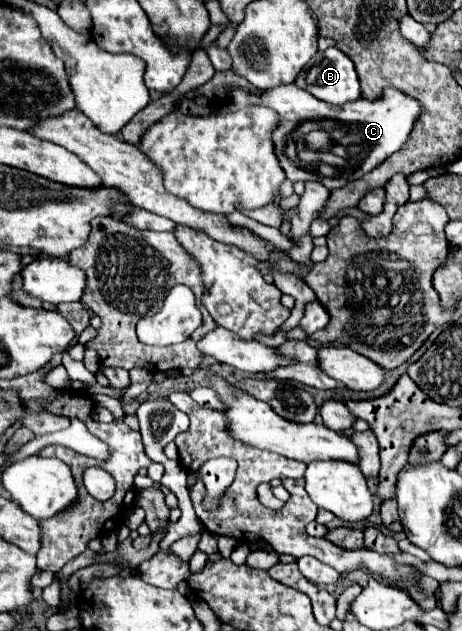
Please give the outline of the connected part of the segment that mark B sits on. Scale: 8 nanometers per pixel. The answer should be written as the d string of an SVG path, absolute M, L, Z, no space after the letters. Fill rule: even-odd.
M337 47L319 51L305 65L295 85L331 105L343 105L355 101L357 97L361 99L361 87L355 65Z

